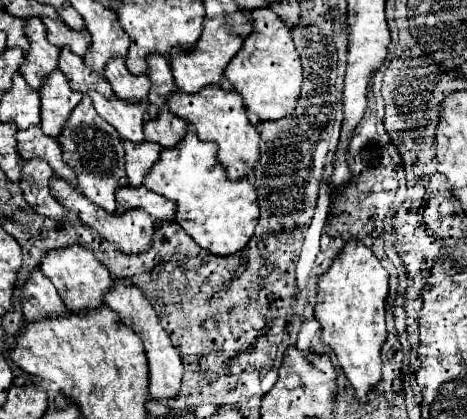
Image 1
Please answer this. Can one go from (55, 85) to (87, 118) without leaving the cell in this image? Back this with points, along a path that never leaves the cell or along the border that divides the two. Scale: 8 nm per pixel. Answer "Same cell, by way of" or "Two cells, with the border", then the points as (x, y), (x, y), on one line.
Two cells, with the border (58, 139), (69, 115), (81, 102), (84, 95)

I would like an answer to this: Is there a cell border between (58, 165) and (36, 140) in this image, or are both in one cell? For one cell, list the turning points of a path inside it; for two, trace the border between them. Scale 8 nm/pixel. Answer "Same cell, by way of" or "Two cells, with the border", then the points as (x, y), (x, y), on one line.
Same cell, by way of (50, 144)

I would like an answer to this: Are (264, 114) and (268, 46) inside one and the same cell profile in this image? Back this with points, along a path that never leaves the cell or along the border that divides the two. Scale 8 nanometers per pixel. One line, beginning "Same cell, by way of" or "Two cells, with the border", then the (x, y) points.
Same cell, by way of (258, 107), (267, 70)

